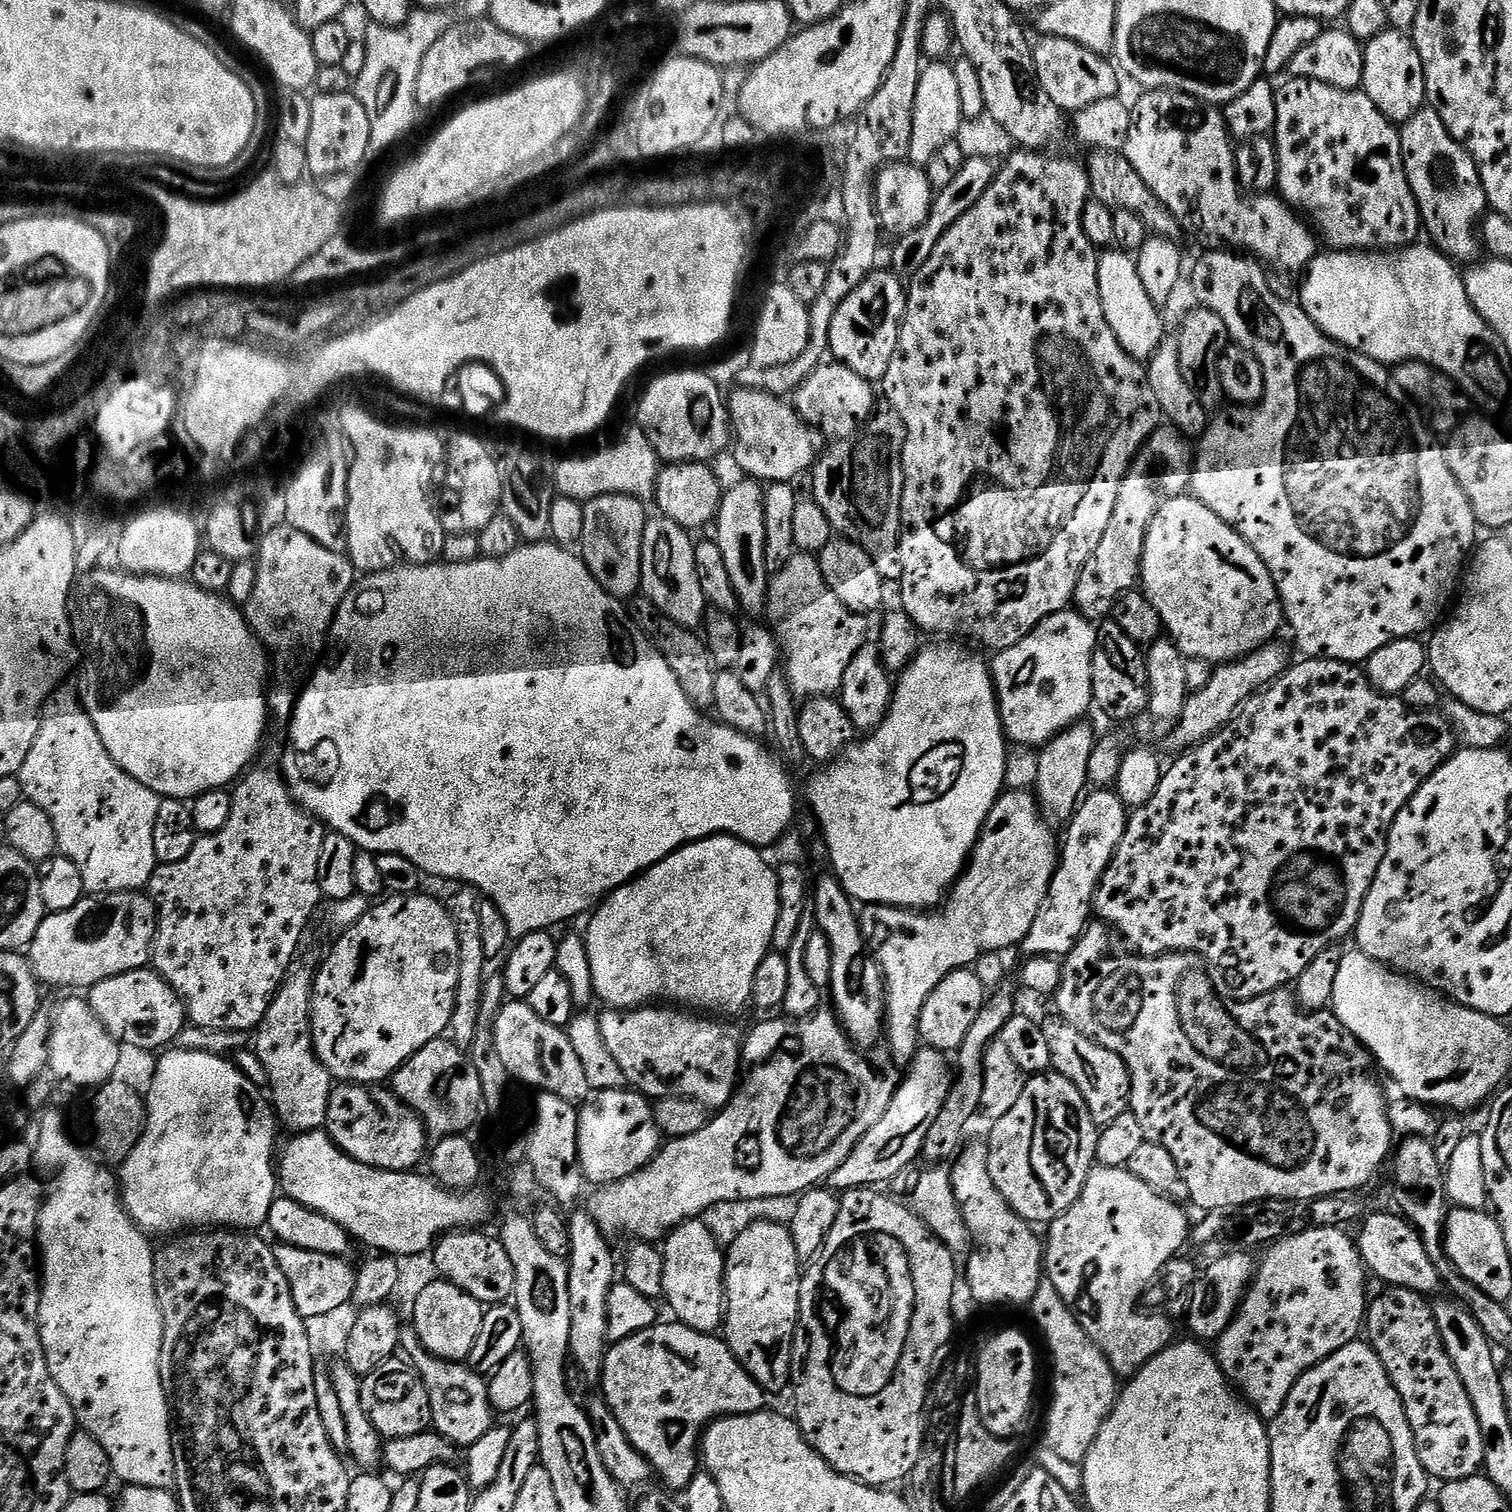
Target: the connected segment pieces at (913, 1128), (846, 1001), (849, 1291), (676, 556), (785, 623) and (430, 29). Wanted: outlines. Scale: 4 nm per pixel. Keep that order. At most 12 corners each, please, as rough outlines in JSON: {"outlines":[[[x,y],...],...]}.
{"outlines":[[[927,1046],[884,1117],[830,1177],[833,1189],[884,1186],[924,1151],[950,1087]],[[835,874],[815,877],[830,993],[853,1045],[881,1039],[886,985]],[[858,1236],[827,1263],[846,1394],[890,1386],[916,1301],[908,1252]],[[649,519],[642,592],[695,629],[706,601],[689,529]],[[815,555],[771,577],[766,612],[798,698],[839,693],[869,639]],[[413,9],[401,27],[369,23],[353,95],[369,153],[414,124],[422,59],[452,25]]]}

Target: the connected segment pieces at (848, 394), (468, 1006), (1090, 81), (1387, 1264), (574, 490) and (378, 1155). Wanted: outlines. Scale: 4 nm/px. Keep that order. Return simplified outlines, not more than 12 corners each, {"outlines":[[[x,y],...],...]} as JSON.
{"outlines":[[[825,362],[794,407],[833,441],[853,436],[877,407],[873,381]],[[425,879],[458,934],[451,1039],[471,1046],[490,957],[481,895],[460,880]],[[1066,37],[1032,53],[1040,87],[1075,114],[1119,93],[1111,59]],[[1392,1212],[1366,1217],[1358,1247],[1384,1286],[1421,1294],[1442,1281],[1420,1231]],[[632,426],[593,456],[554,471],[557,493],[581,502],[602,494],[648,498],[662,461]],[[333,1087],[325,1131],[371,1168],[420,1166],[417,1113],[389,1089]]]}

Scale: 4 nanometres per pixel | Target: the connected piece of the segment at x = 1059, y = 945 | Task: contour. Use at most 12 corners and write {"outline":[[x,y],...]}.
{"outline":[[1111,787],[1067,821],[1025,957],[1067,956],[1096,891],[1130,810]]}

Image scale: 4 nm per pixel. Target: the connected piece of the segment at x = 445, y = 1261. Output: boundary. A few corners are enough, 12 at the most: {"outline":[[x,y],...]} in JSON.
{"outline":[[455,1230],[430,1259],[480,1304],[513,1299],[514,1262],[499,1235]]}

